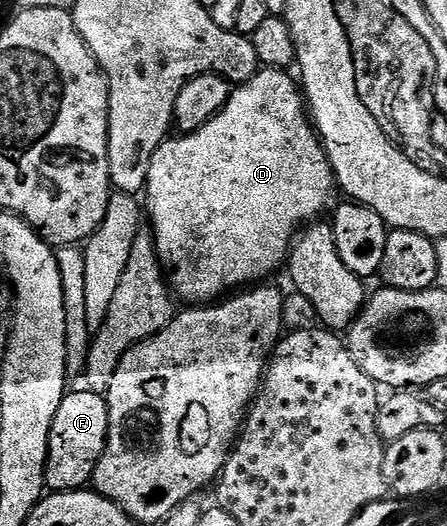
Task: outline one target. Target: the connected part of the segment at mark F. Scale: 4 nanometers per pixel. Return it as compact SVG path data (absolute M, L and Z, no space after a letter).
M88 389L70 390L55 413L55 421L51 421L49 448L45 462L45 486L50 492L79 491L88 488L93 482L93 474L99 465L99 457L103 457L109 432L109 410L104 395Z

